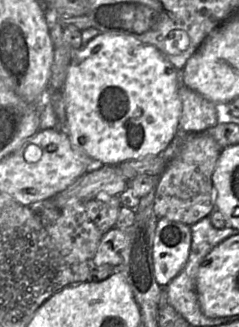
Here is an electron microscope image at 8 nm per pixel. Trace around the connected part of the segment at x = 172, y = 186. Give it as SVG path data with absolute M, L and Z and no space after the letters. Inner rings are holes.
M178 133L181 148L158 179L153 210L158 219L165 218L189 226L210 215L214 210L212 176L222 148L206 133Z

